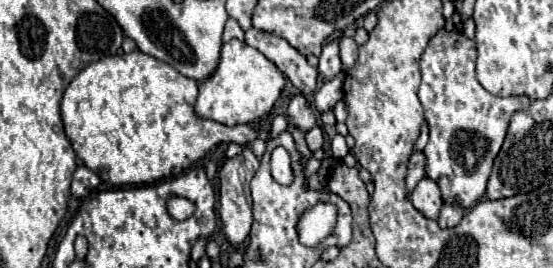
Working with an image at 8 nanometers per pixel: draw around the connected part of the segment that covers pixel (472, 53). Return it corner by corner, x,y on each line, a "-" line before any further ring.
439,29
421,55
421,87
419,99
429,121
429,143
423,149
427,155
427,177
431,177
443,193
445,203
461,203
473,207
485,193
493,161
507,135
509,119
515,111
527,109
531,99
525,95
499,97
489,95
475,75
477,45
463,31

